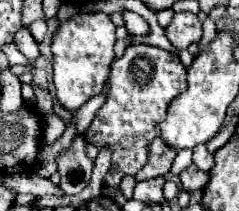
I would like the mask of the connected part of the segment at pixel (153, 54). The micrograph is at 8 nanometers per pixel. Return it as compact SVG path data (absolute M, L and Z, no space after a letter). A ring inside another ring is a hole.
M132 44L126 48L122 58L112 62L108 86L110 92L106 102L100 106L90 128L86 130L86 140L98 150L112 150L112 166L104 176L104 186L118 186L124 176L136 174L146 164L148 144L160 136L158 122L166 118L172 98L186 90L186 68L182 66L180 58L166 50L148 44Z

